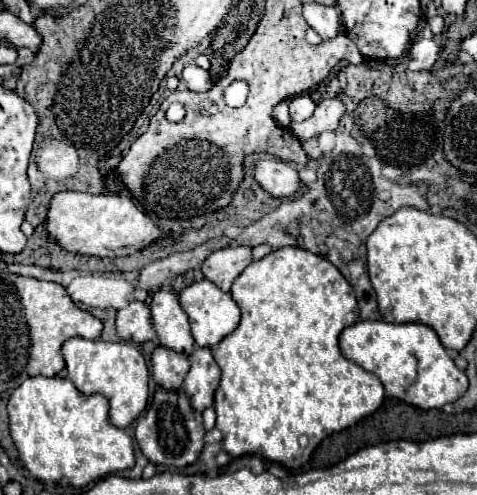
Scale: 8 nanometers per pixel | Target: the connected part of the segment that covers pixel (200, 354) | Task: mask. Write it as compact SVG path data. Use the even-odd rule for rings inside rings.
M196 347L190 353L190 373L184 381L184 393L188 395L192 407L204 411L214 403L214 391L220 383L220 367L216 367L214 355L208 347Z

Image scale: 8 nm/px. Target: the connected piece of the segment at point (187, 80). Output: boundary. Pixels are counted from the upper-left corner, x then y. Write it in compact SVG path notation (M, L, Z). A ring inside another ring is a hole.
M186 63L182 73L180 73L182 83L190 91L208 91L212 87L212 77L206 69L198 67L196 63Z

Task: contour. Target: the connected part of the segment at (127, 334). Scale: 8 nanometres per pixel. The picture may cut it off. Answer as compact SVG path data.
M132 301L128 307L116 313L116 331L122 339L144 343L156 339L156 329L152 325L150 309L142 301Z

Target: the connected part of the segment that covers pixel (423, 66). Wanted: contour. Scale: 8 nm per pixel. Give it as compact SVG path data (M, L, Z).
M416 39L408 51L410 71L430 71L438 61L438 43L434 39Z

